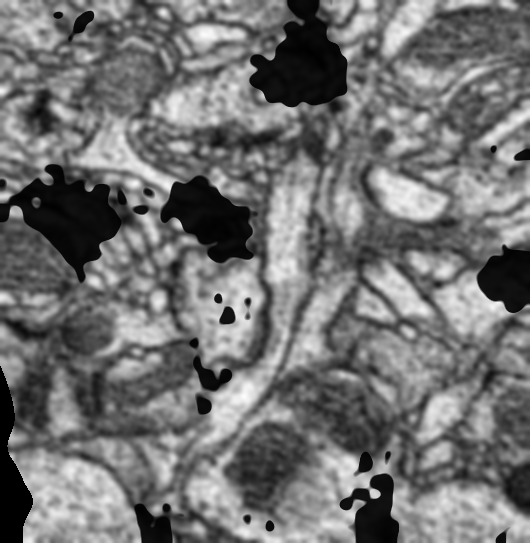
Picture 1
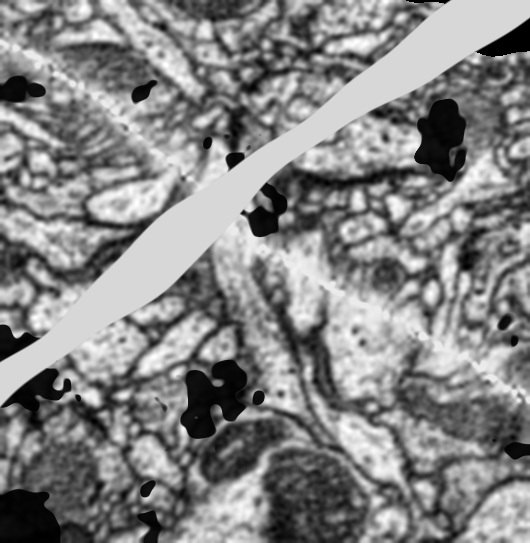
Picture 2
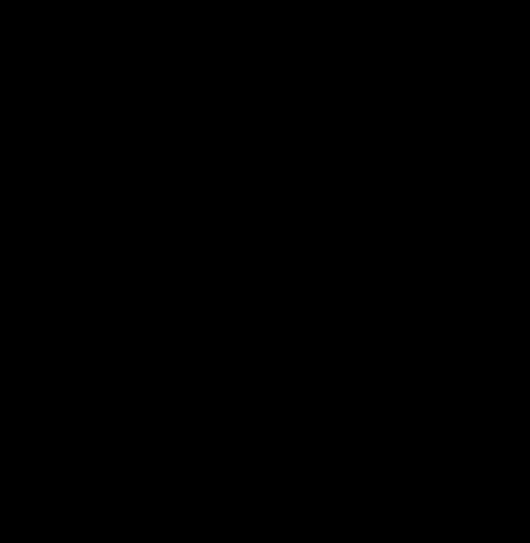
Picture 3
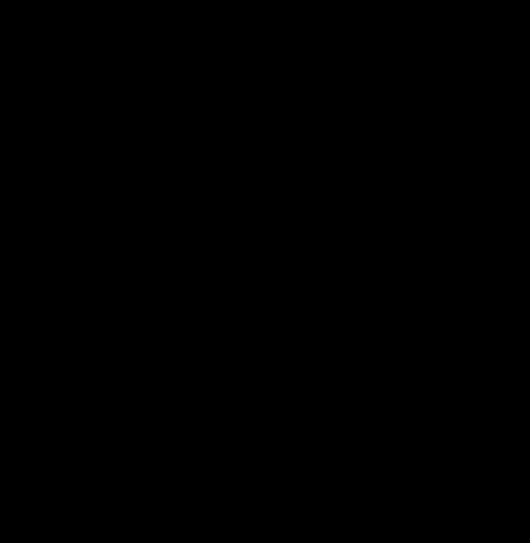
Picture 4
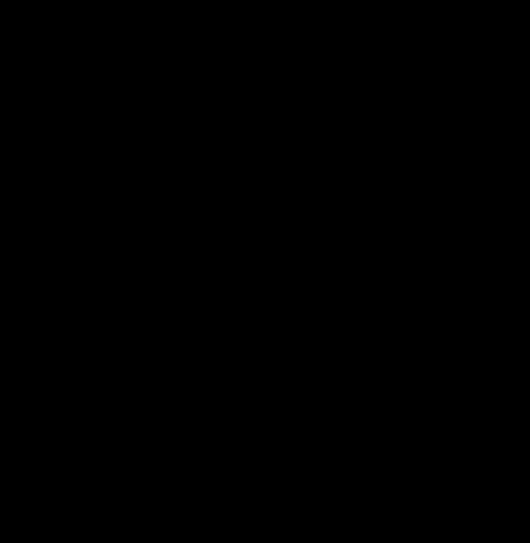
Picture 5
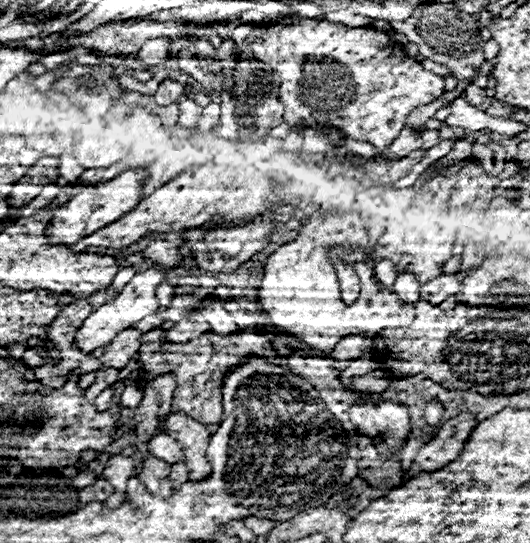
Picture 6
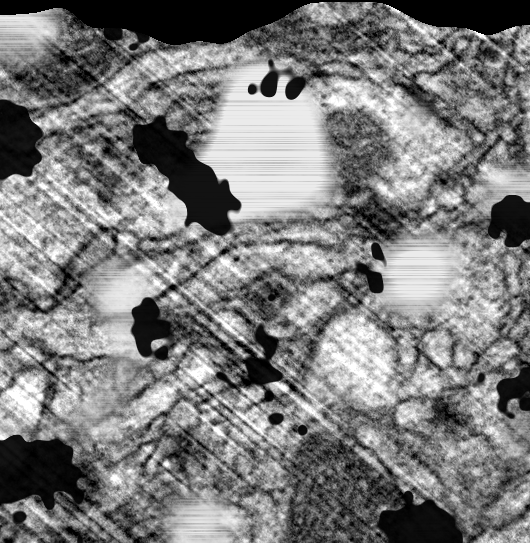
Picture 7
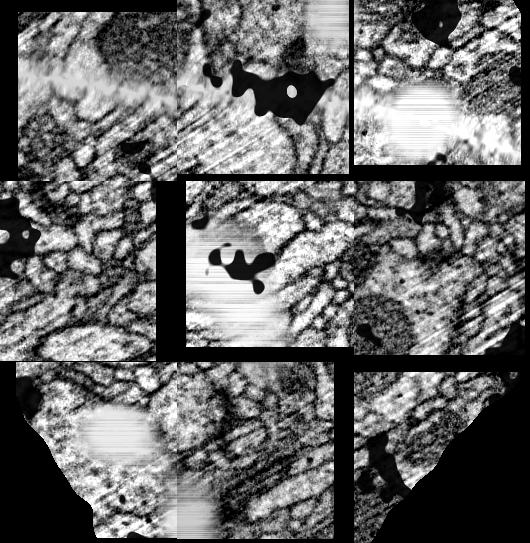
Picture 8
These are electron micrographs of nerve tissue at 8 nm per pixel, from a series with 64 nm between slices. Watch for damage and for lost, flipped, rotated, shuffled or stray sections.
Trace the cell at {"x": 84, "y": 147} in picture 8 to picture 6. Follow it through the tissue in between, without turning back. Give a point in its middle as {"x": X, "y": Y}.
{"x": 131, "y": 394}

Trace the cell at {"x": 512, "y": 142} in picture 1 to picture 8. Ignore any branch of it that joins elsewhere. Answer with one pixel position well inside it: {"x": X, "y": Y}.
{"x": 145, "y": 376}

